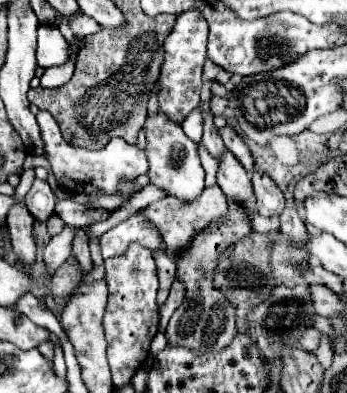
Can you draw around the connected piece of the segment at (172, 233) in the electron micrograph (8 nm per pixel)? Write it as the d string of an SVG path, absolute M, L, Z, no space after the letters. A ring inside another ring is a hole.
M213 185L209 189L205 189L205 193L201 193L195 201L191 203L181 203L175 197L163 197L157 203L151 203L143 209L139 209L137 213L147 217L163 235L169 255L173 259L177 259L177 253L181 253L181 249L185 249L185 245L189 245L189 241L193 241L193 237L205 229L209 229L209 225L219 225L221 221L225 221L225 213L229 211L229 201L225 197L225 193L221 193L221 187Z

